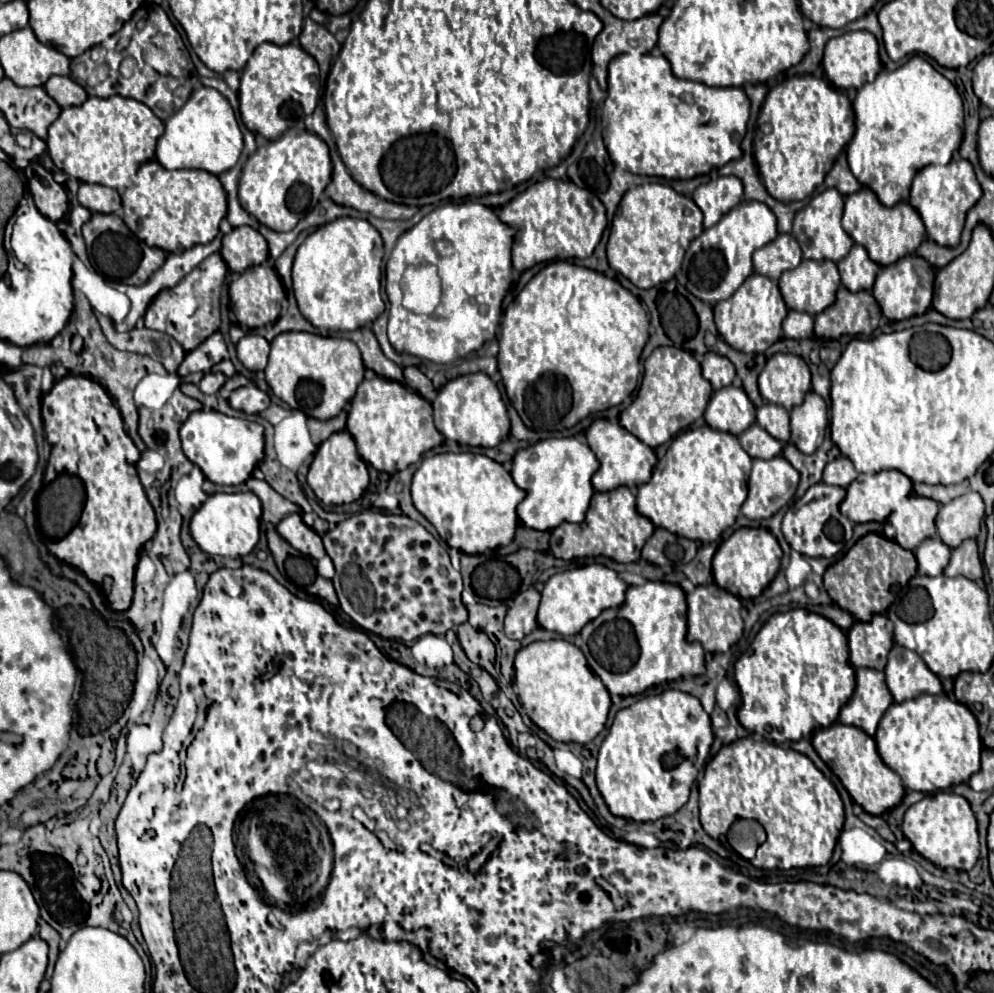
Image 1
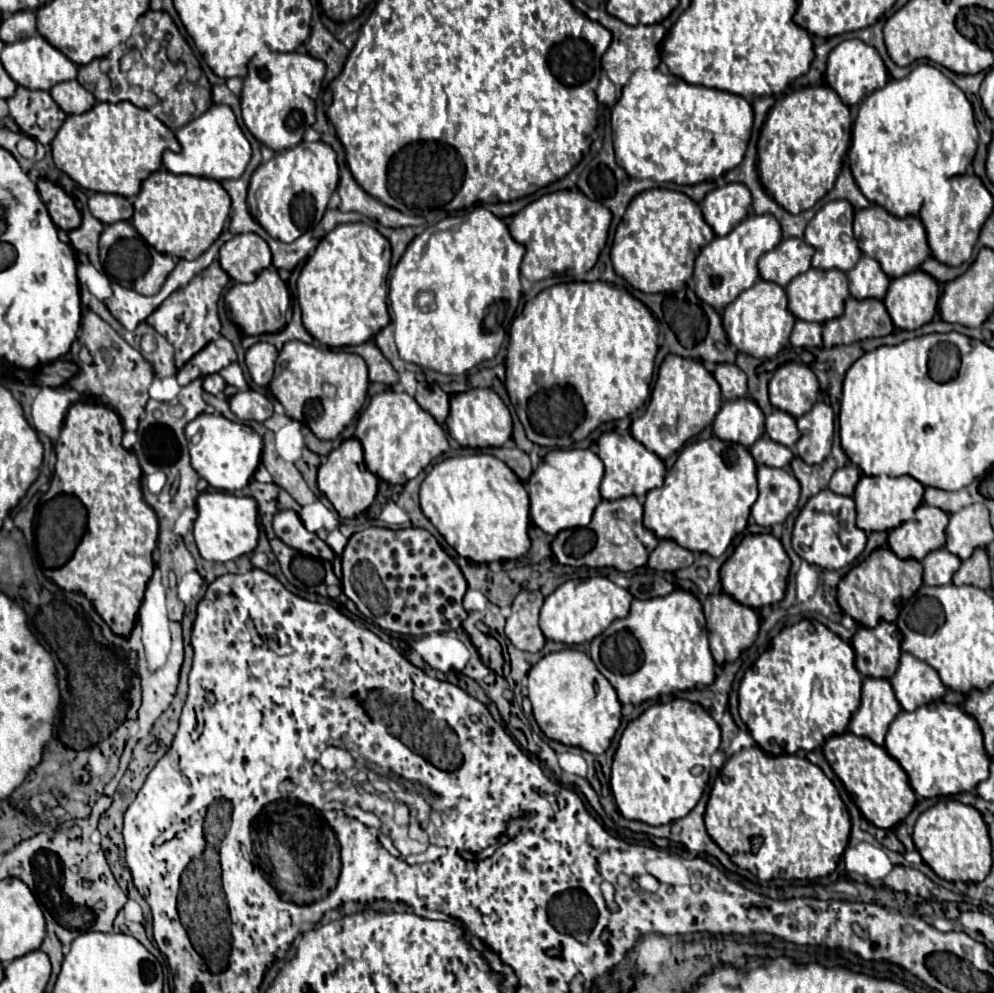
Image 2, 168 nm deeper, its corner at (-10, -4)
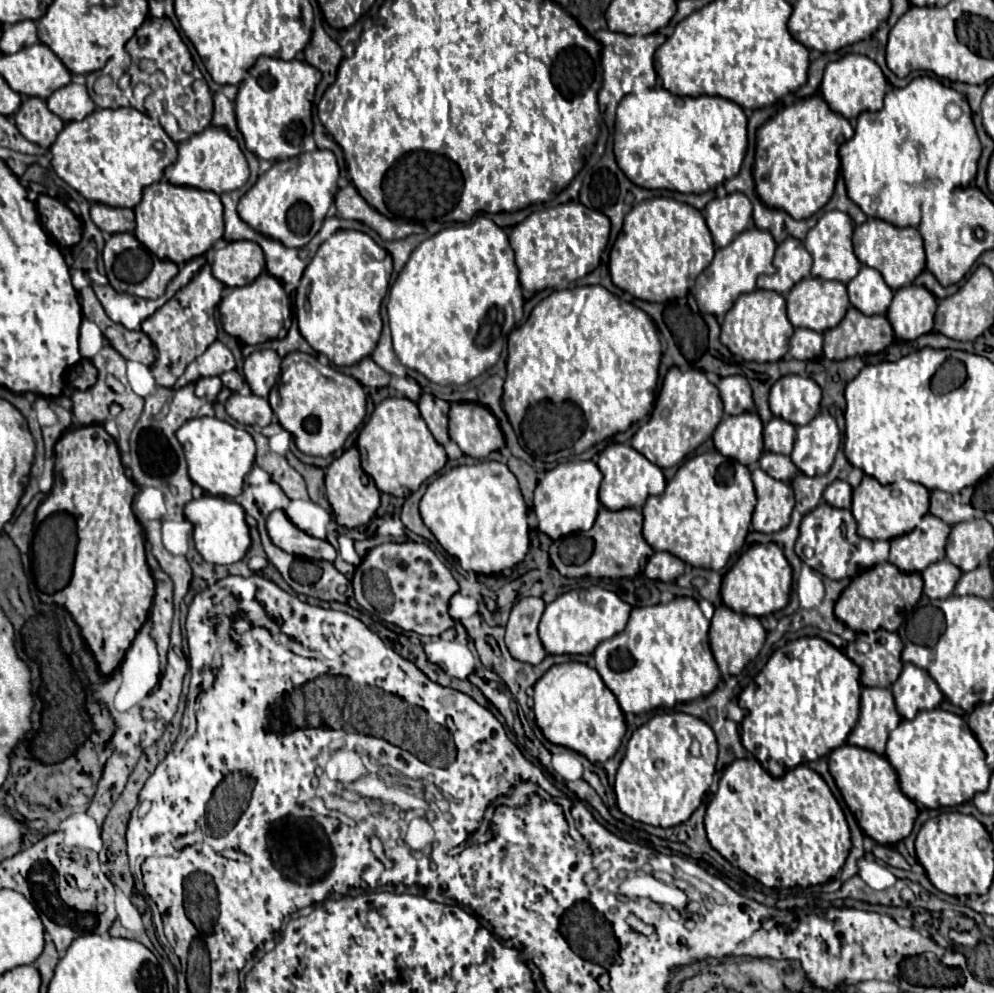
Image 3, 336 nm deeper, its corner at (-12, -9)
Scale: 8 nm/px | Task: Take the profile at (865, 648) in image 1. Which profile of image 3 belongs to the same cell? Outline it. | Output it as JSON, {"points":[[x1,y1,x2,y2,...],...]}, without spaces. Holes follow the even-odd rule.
{"points":[[876,630,872,634,858,634,844,652,860,666,862,686,890,688,900,676,902,642,896,632]]}

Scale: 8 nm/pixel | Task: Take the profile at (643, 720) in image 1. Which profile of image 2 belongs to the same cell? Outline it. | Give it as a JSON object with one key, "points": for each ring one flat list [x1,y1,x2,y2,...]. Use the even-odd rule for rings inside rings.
{"points":[[674,699,670,703,656,703,650,709,646,709,638,719,626,725,618,749,614,753,610,787,620,813,626,819,642,821,648,825,664,825,686,817,704,793,712,767,710,757,718,747,720,747,720,727,702,705,692,703,688,699],[696,765,702,767,700,775,692,775,692,769]]}

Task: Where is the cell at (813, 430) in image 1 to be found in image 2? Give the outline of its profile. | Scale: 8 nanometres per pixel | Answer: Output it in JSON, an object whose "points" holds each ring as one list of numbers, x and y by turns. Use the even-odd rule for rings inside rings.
{"points":[[816,403,806,415,798,419,798,431,802,433,796,443,796,453,808,465,822,463,832,449,834,437,834,411,826,403]]}

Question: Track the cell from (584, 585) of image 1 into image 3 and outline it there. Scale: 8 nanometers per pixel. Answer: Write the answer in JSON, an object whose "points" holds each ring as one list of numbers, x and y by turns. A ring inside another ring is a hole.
{"points":[[600,586,576,588,550,602,540,620,540,640,548,654,592,654,594,648,626,628,630,606]]}

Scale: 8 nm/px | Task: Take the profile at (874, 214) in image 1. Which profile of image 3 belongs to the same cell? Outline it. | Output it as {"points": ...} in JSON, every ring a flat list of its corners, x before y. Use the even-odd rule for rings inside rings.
{"points":[[868,218,864,224,854,228,852,244,854,244,856,258,862,264,878,270,882,274,884,282,892,290,910,286,914,282,914,278,926,268,926,256,924,256,924,246,922,246,920,232,916,228,910,228,910,226,908,228,898,228,898,226,892,226,884,220]]}

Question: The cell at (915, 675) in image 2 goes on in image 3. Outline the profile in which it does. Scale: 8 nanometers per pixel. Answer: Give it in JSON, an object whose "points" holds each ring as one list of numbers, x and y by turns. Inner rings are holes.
{"points":[[904,664,900,678,892,684,892,694,898,714,908,720,912,720,920,710,936,708,944,698,930,674,924,674,924,670,912,664]]}

